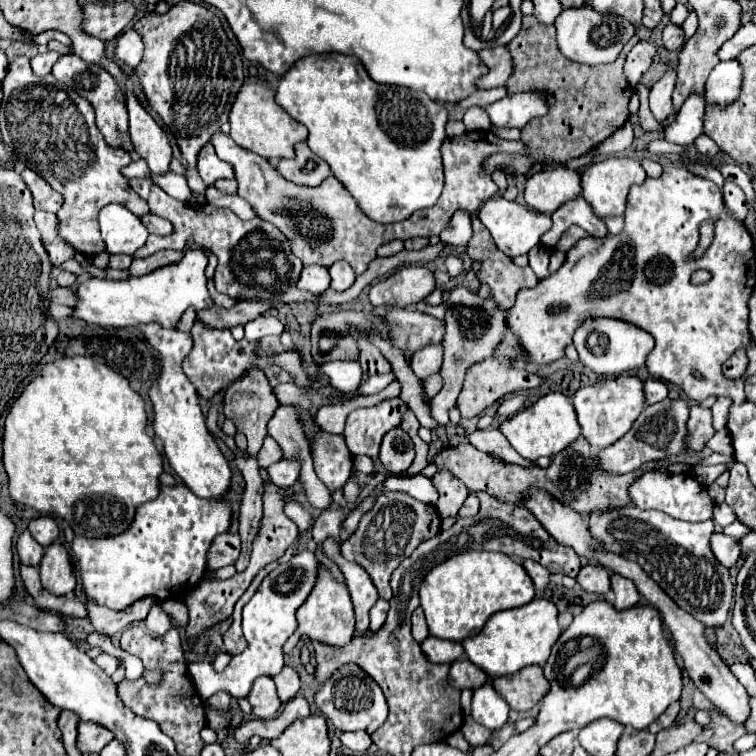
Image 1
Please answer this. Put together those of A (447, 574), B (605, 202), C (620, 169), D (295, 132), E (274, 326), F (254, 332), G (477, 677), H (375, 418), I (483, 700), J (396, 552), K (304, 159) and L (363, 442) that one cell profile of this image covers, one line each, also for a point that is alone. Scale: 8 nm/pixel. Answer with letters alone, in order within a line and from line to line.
A
B C
D
E F
G
H L
I
J
K

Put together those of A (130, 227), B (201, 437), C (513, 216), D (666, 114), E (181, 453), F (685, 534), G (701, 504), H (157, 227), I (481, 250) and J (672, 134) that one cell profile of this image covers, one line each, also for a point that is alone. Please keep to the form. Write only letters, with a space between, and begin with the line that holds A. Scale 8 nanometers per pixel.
A
B E
C
D
F
G
H
I
J

